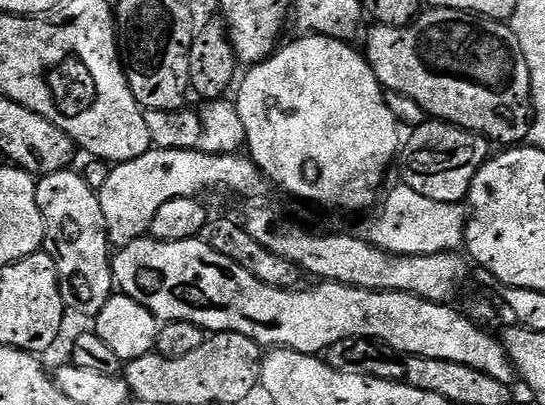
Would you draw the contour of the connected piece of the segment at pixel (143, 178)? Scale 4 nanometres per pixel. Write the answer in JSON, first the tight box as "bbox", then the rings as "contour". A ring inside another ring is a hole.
{"bbox":[99,150,266,248],"contour":[[[148,150],[138,160],[117,162],[112,166],[106,184],[99,190],[102,216],[106,216],[108,240],[119,248],[145,237],[154,224],[154,212],[166,200],[203,195],[203,190],[228,190],[236,194],[252,194],[266,179],[251,157],[237,152],[207,154],[195,150]]]}

